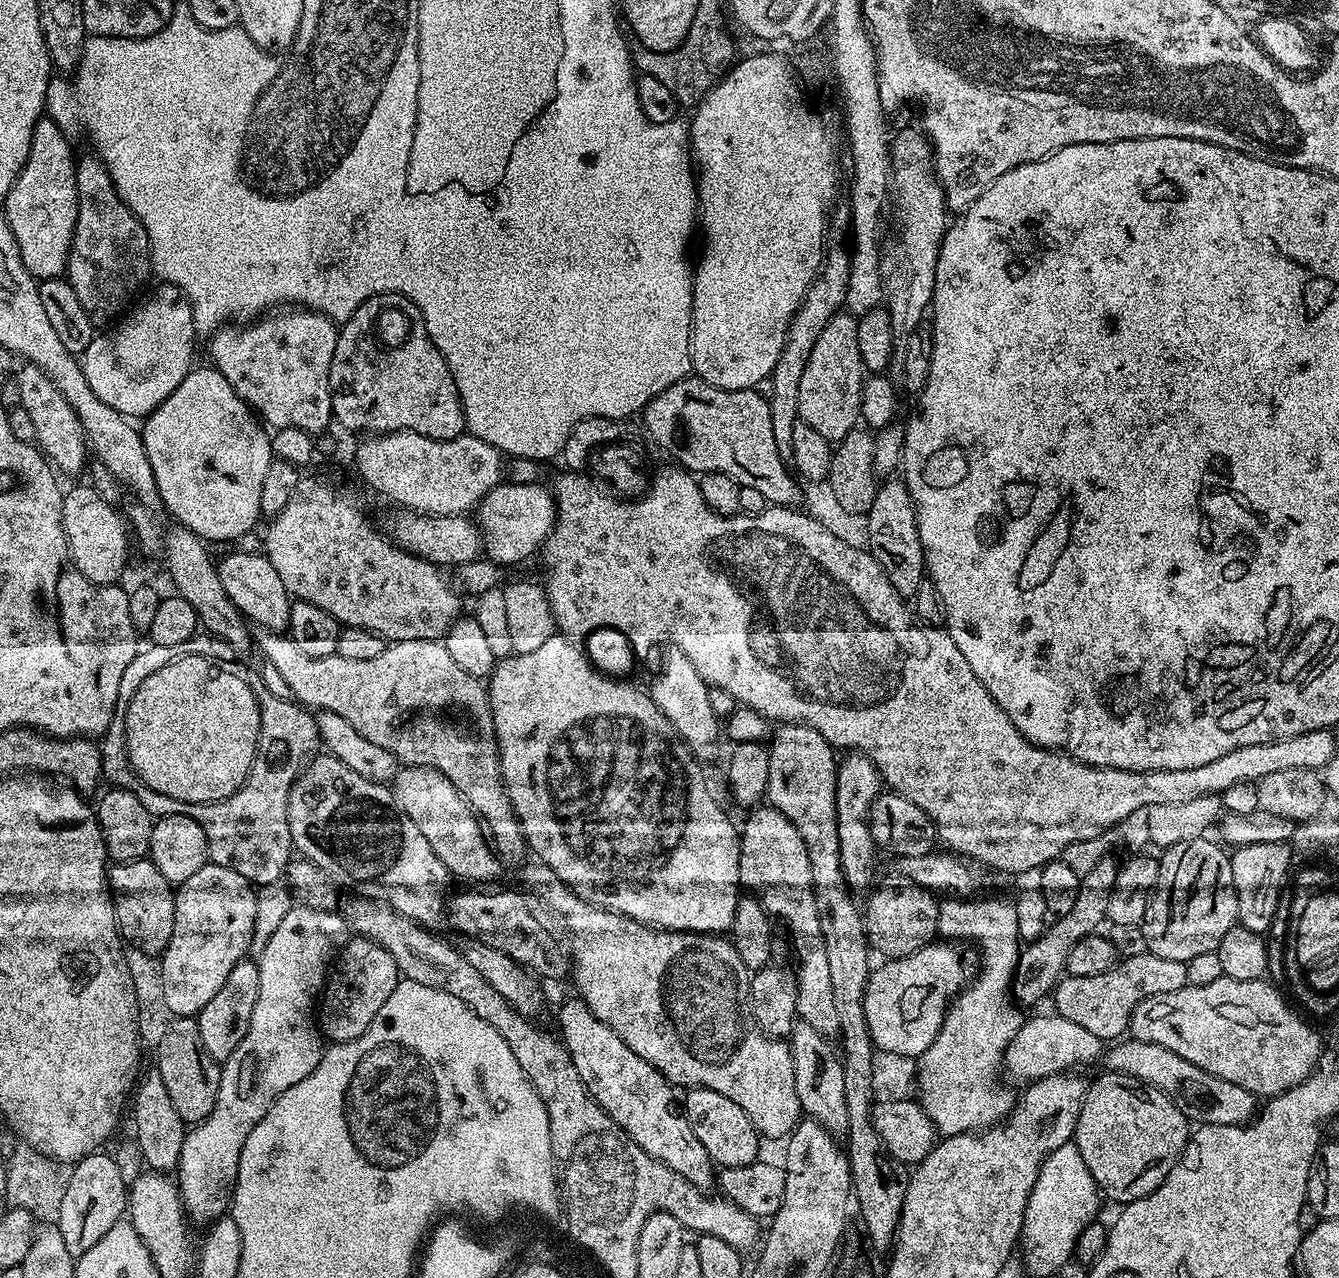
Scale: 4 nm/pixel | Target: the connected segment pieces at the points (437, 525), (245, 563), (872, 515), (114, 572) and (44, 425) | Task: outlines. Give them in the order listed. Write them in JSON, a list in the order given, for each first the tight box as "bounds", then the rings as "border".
[{"bounds":[386,510,482,566],"border":[[[396,510],[388,520],[386,535],[397,548],[403,552],[411,552],[422,560],[429,560],[437,566],[474,562],[482,556],[482,532],[475,523],[462,516],[425,516],[411,510]]]},{"bounds":[218,550,293,634],"border":[[[232,550],[224,561],[219,561],[218,567],[226,594],[232,599],[239,612],[253,625],[257,624],[257,629],[280,634],[288,628],[293,601],[288,595],[286,586],[282,586],[282,578],[278,578],[278,570],[270,566],[267,556],[260,552],[246,554]]]},{"bounds":[867,478,926,598],"border":[[[888,478],[877,487],[876,497],[867,513],[869,520],[869,542],[867,551],[888,574],[890,586],[905,598],[915,597],[918,586],[926,579],[924,547],[916,525],[916,507],[908,485],[900,478]]]},{"bounds":[62,488,128,586],"border":[[[72,488],[64,492],[64,505],[62,506],[62,523],[64,533],[68,539],[68,555],[71,556],[77,570],[83,574],[92,584],[112,586],[119,581],[123,574],[128,559],[128,546],[126,544],[126,524],[121,516],[99,496],[92,488]]]},{"bounds":[18,363,90,476],"border":[[[25,363],[25,368],[18,372],[18,380],[20,376],[20,396],[22,399],[22,406],[26,410],[26,414],[30,414],[30,422],[34,422],[34,434],[36,435],[36,444],[45,457],[50,458],[65,472],[66,475],[72,476],[75,472],[80,472],[84,468],[84,463],[90,460],[90,444],[85,437],[82,425],[79,422],[79,418],[76,416],[74,410],[70,404],[66,402],[58,390],[58,387],[54,386],[54,382],[46,376],[42,370],[35,367],[31,363]]]}]

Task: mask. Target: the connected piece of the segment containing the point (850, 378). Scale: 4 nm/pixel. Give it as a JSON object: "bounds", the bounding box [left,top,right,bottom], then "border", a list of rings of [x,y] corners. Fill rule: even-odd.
{"bounds":[798,310,865,442],"border":[[[841,310],[818,334],[818,342],[810,350],[810,362],[802,370],[802,382],[798,382],[799,419],[814,426],[822,438],[838,442],[861,419],[860,396],[865,379],[862,354],[858,354],[858,319],[851,312]]]}

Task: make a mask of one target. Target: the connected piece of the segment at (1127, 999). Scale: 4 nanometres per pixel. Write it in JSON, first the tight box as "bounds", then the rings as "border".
{"bounds":[1054,950,1188,1042],"border":[[[1140,950],[1137,956],[1121,959],[1106,974],[1093,976],[1065,975],[1054,989],[1055,1015],[1078,1022],[1090,1034],[1105,1042],[1116,1042],[1128,1032],[1132,1011],[1146,998],[1154,994],[1170,994],[1170,990],[1188,987],[1186,963],[1174,958],[1158,958],[1152,952]]]}

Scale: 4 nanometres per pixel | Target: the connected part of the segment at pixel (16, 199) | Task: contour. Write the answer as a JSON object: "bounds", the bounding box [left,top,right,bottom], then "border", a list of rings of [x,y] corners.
{"bounds":[2,118,80,281],"border":[[[41,118],[34,128],[24,169],[2,204],[2,213],[17,240],[22,262],[37,281],[61,279],[67,273],[68,259],[72,254],[80,195],[76,185],[77,161],[72,160],[68,139],[60,125],[51,118]]]}

